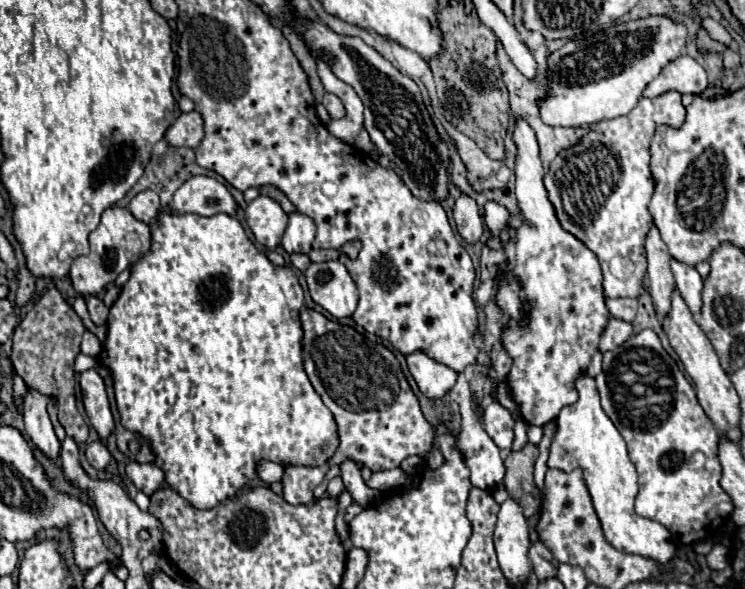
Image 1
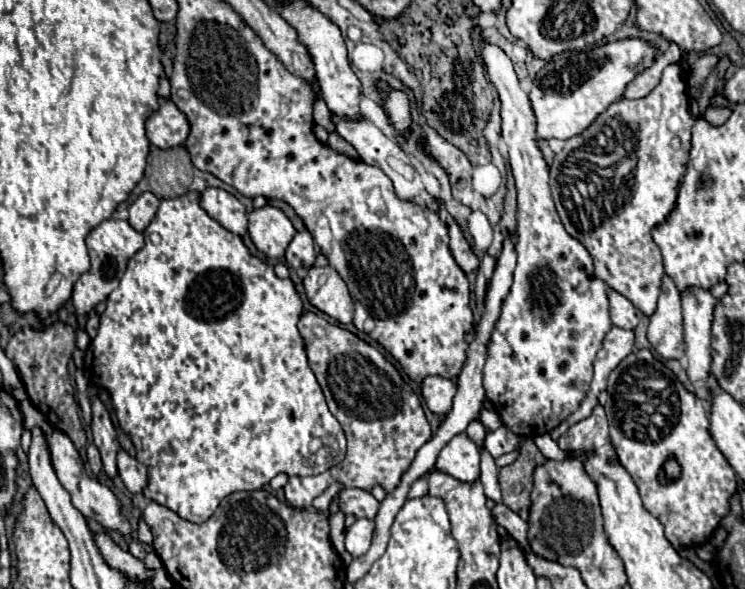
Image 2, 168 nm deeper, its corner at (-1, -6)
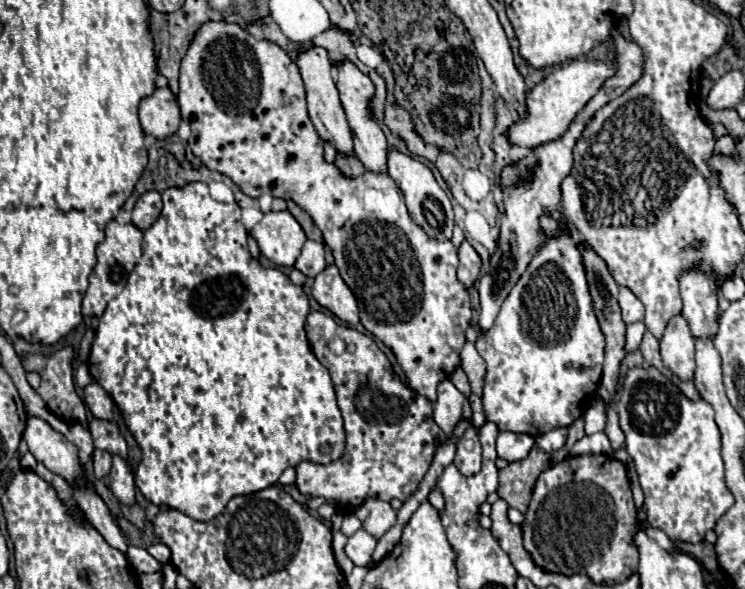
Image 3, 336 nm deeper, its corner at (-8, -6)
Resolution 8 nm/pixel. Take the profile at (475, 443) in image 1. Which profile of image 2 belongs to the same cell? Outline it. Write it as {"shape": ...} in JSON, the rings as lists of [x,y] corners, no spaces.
{"shape":[[[467,432],[457,434],[451,442],[441,450],[433,470],[445,472],[461,482],[475,482],[479,480],[479,460],[481,460],[481,446],[477,446]]]}

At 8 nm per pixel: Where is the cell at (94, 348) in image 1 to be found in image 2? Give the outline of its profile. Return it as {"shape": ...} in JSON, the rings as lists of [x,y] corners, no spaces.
{"shape":[[[109,218],[91,230],[91,234],[87,236],[87,246],[91,256],[91,268],[79,276],[73,288],[73,306],[79,316],[87,316],[99,302],[103,302],[119,286],[119,280],[125,274],[129,258],[143,248],[143,234],[137,232],[127,220]]]}

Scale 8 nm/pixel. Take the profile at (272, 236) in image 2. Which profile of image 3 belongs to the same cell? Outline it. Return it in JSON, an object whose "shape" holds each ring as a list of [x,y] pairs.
{"shape":[[[268,212],[250,230],[260,252],[276,266],[294,266],[304,242],[308,240],[294,216],[286,212]]]}

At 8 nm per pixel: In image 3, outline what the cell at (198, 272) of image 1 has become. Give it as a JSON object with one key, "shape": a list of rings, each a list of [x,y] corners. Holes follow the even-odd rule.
{"shape":[[[190,182],[184,188],[166,188],[162,192],[162,202],[164,208],[158,220],[144,232],[142,258],[128,276],[126,288],[108,302],[100,318],[88,358],[88,368],[92,378],[112,396],[112,400],[120,408],[128,430],[132,432],[134,440],[142,450],[142,462],[136,472],[136,484],[140,492],[146,496],[146,500],[150,500],[156,506],[180,510],[194,520],[206,522],[224,512],[226,504],[234,496],[254,494],[276,484],[280,474],[288,466],[298,466],[302,460],[312,460],[316,464],[334,462],[344,452],[346,434],[330,374],[316,360],[304,332],[304,322],[310,310],[308,296],[300,286],[292,284],[284,272],[280,272],[278,268],[264,268],[258,260],[250,256],[246,244],[248,232],[240,222],[240,206],[236,202],[222,204],[212,200],[212,196],[208,194],[208,184],[204,182]],[[324,446],[328,446],[328,452],[322,452]]]}

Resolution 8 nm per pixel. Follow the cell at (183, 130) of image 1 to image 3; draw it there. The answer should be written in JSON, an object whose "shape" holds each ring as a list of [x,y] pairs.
{"shape":[[[154,88],[150,96],[140,100],[138,116],[142,130],[160,140],[172,136],[182,120],[176,96],[170,92],[170,88]]]}

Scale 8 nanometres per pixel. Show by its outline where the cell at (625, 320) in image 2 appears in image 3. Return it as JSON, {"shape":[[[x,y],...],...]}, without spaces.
{"shape":[[[620,286],[618,302],[620,302],[620,308],[622,308],[622,320],[624,320],[626,324],[644,320],[644,304],[632,294],[630,288]]]}

